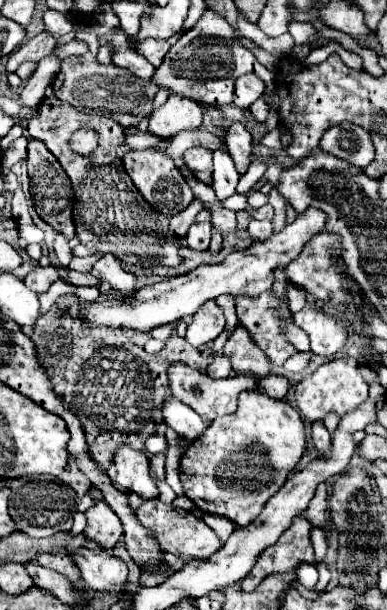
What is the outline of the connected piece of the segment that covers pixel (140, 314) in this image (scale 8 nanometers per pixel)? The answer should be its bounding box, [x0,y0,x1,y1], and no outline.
[79,207,327,331]

